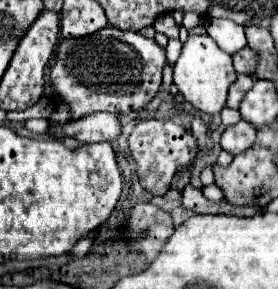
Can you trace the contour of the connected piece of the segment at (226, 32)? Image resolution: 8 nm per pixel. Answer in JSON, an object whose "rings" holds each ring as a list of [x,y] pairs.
{"rings":[[[208,20],[206,22],[206,32],[208,36],[218,44],[220,50],[234,54],[246,46],[246,36],[244,36],[244,26],[232,22],[232,20]]]}

